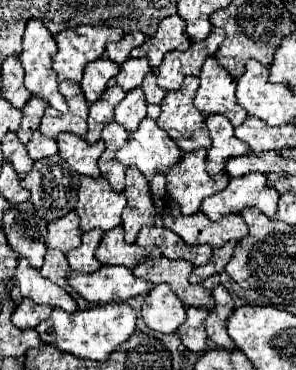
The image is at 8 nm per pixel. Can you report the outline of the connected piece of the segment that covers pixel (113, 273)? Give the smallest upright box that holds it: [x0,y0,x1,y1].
[68,266,154,304]

